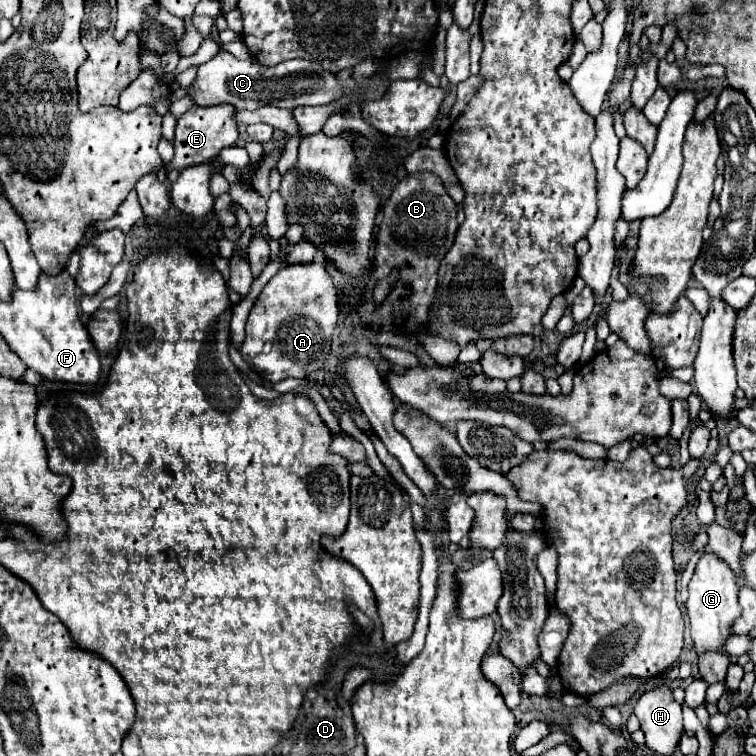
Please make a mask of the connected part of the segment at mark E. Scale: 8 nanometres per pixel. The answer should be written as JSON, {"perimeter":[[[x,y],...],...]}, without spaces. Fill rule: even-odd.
{"perimeter":[[[192,106],[186,114],[178,118],[176,124],[176,138],[174,138],[174,158],[168,164],[172,170],[184,170],[188,166],[198,166],[220,154],[224,148],[232,146],[238,138],[236,122],[232,118],[232,106],[214,106],[214,108],[200,108]]]}

